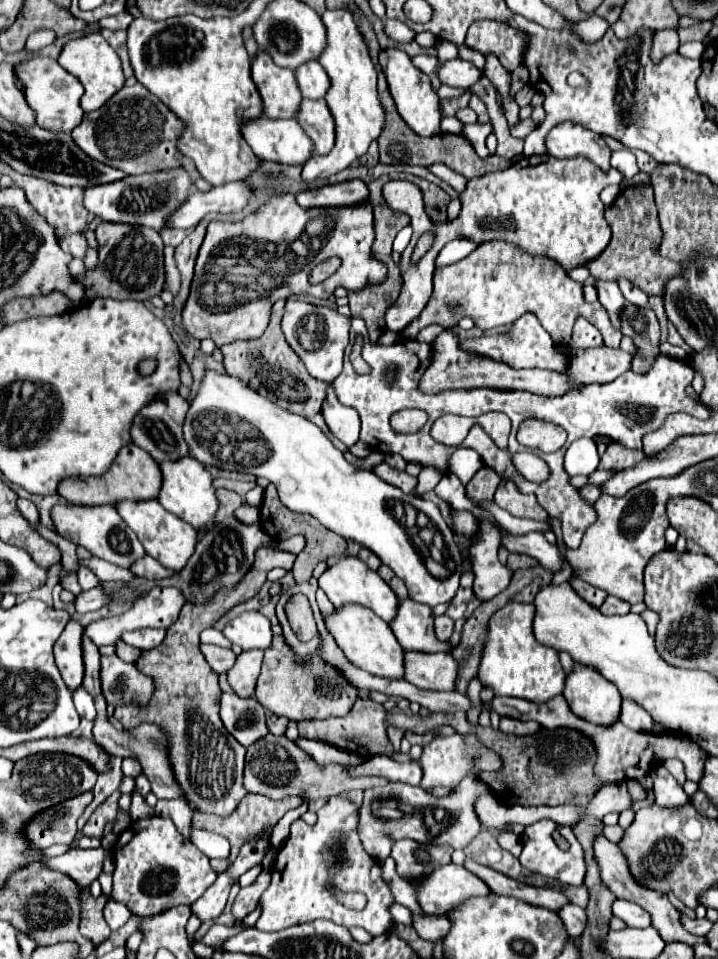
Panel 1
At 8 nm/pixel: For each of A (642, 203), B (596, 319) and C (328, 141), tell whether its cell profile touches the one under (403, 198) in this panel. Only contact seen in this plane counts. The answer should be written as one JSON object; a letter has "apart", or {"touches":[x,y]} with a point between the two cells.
{"A":{"touches":[609,241]},"B":{"touches":[526,252]},"C":"apart"}

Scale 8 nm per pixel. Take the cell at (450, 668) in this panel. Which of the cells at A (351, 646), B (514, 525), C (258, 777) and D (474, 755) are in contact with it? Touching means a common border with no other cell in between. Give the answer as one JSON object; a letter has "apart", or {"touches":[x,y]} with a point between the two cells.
{"A":{"touches":[404,665]},"B":"apart","C":"apart","D":"apart"}

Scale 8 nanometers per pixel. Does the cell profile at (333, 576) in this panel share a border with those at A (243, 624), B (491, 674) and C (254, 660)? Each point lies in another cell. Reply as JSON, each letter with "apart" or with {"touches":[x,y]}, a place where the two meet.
{"A":"apart","B":"apart","C":"apart"}

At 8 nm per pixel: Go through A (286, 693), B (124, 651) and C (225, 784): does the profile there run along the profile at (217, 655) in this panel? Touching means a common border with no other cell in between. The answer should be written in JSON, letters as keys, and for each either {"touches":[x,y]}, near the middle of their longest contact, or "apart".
{"A":"apart","B":"apart","C":{"touches":[207,660]}}

